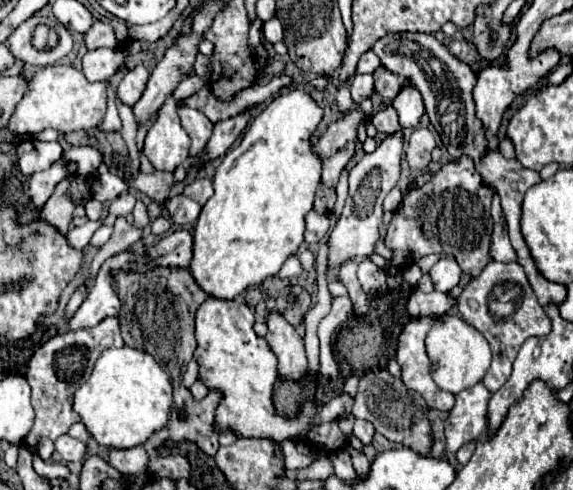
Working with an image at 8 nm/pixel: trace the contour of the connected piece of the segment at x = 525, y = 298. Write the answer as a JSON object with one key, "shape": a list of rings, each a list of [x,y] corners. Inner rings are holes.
{"shape":[[[517,261],[487,263],[485,269],[463,287],[463,293],[457,297],[457,309],[461,313],[461,319],[475,327],[487,339],[493,351],[493,363],[483,379],[483,385],[491,393],[495,393],[509,379],[511,365],[521,345],[529,337],[545,337],[551,331],[551,321],[545,315],[543,307],[537,303],[525,271]]]}

